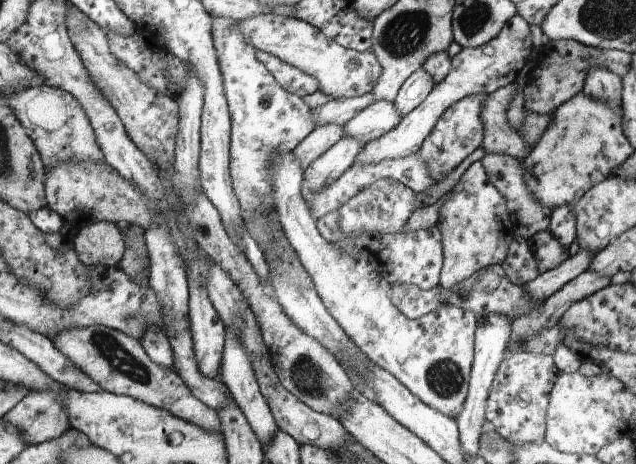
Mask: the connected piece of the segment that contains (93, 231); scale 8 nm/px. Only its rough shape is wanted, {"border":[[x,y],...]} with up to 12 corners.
{"border":[[121,225],[78,228],[73,249],[90,266],[117,267],[126,251]]}

